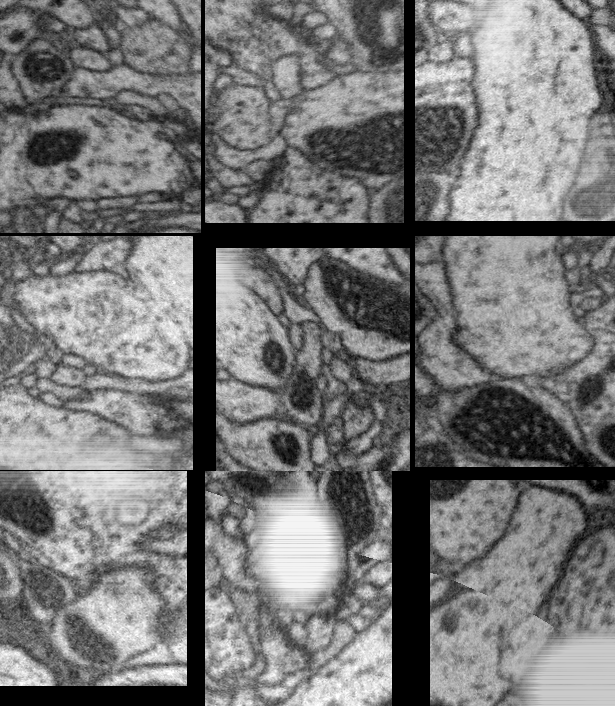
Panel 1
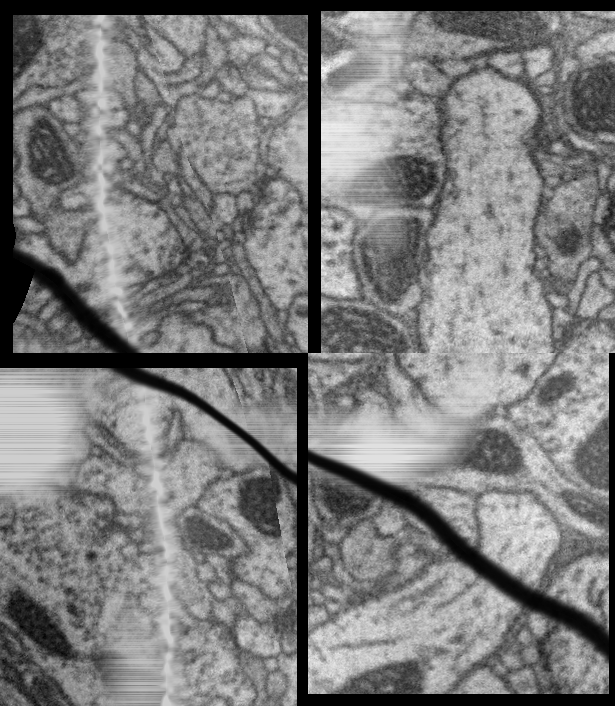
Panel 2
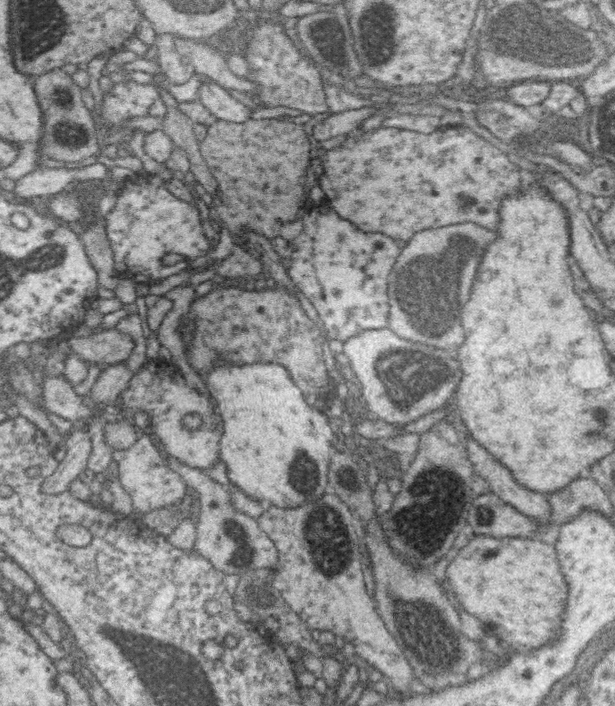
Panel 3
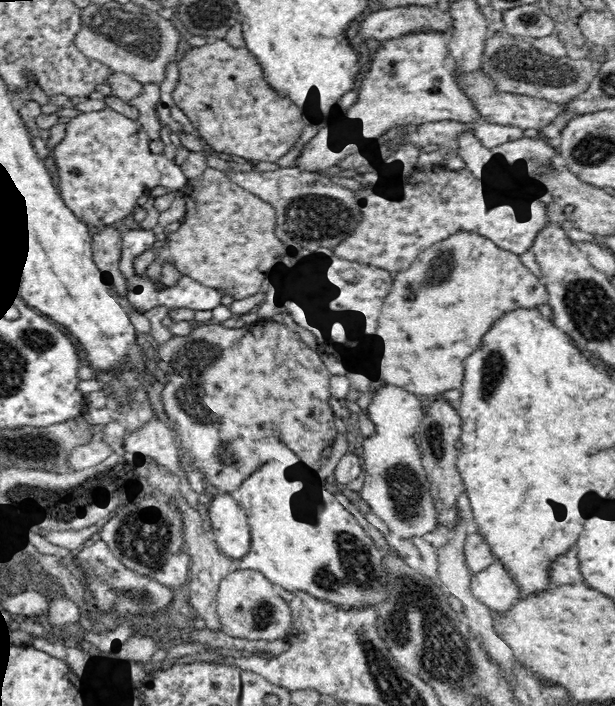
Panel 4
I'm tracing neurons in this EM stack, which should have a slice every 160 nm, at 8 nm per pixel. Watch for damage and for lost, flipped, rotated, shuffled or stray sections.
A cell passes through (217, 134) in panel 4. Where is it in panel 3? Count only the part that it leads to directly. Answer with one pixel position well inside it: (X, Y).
(287, 79)

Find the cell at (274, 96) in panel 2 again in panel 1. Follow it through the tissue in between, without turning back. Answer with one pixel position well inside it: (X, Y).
(286, 68)

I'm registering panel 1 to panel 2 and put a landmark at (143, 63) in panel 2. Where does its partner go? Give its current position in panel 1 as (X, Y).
(154, 1)

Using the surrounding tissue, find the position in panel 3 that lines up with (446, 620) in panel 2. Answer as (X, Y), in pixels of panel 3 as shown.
(486, 703)

